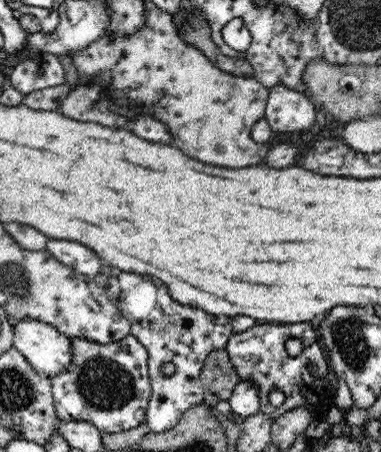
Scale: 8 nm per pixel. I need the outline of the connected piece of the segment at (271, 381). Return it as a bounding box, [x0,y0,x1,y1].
[226,322,335,420]

